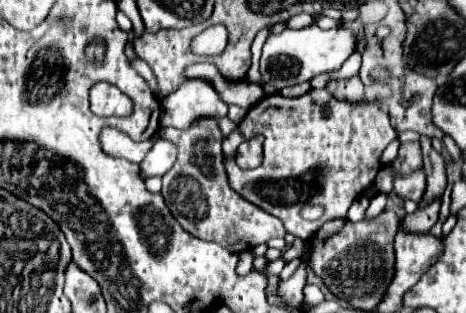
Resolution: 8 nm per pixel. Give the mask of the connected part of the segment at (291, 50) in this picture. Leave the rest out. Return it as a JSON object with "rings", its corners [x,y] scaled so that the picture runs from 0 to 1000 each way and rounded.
{"rings":[[[678,80],[652,86],[652,93],[614,93],[601,112],[579,112],[567,137],[567,163],[558,182],[558,233],[567,246],[567,265],[592,278],[592,291],[639,272],[652,259],[665,259],[670,246],[704,227],[725,227],[734,201],[764,163],[764,112],[742,93],[687,93]]]}

